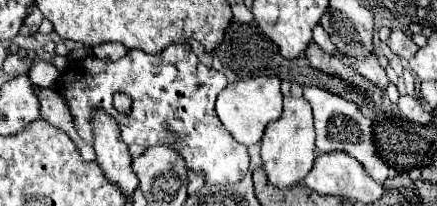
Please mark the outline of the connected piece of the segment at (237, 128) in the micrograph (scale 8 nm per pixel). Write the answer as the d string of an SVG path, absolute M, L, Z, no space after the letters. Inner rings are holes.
M261 76L261 78L249 78L249 80L237 80L229 84L219 96L217 96L217 114L225 130L245 146L257 144L263 138L263 132L269 122L277 120L281 116L281 90L279 80L275 76Z

